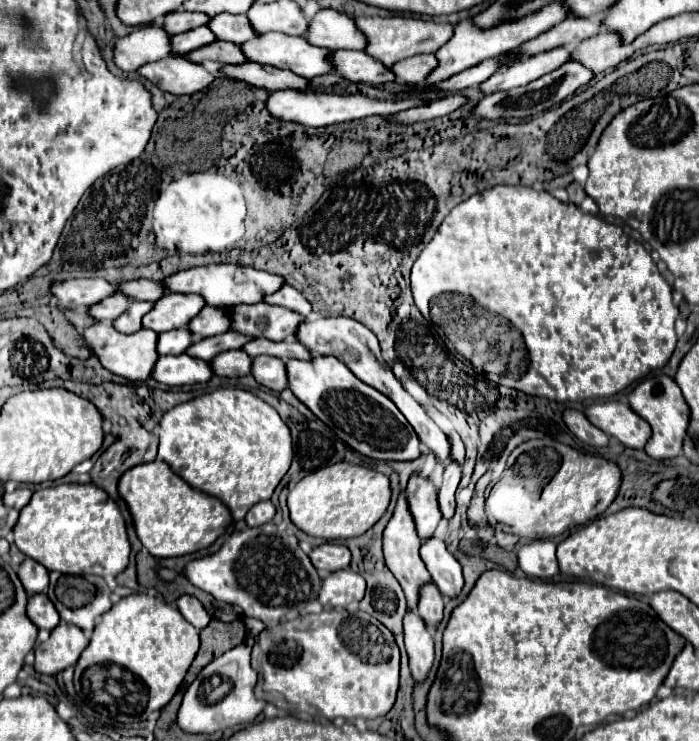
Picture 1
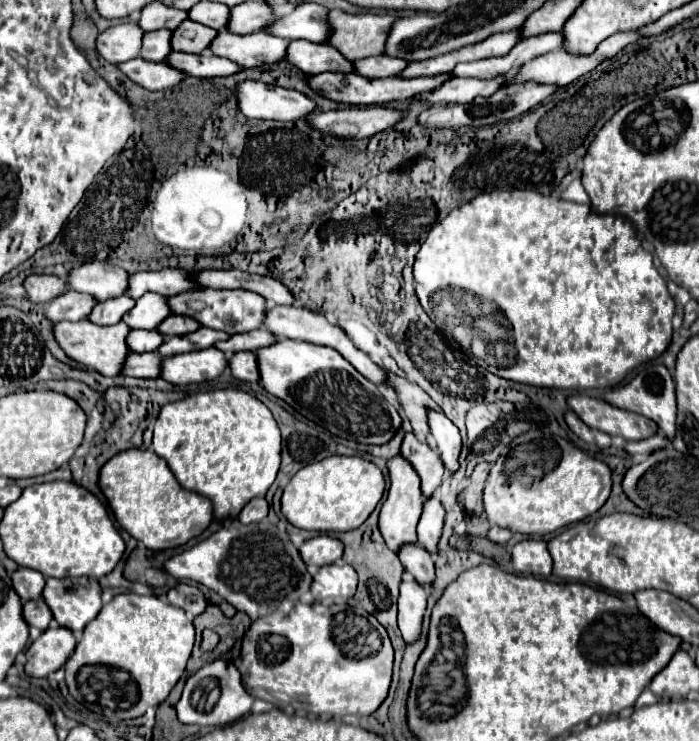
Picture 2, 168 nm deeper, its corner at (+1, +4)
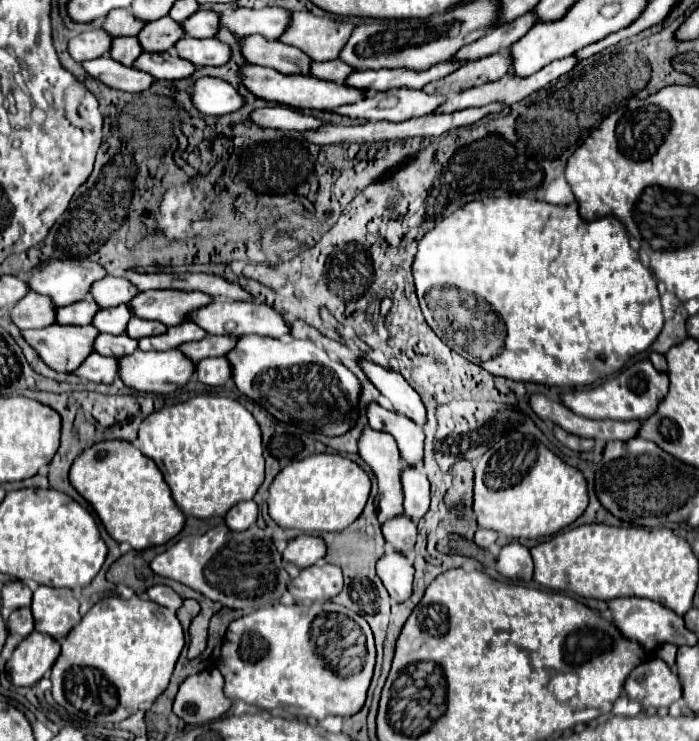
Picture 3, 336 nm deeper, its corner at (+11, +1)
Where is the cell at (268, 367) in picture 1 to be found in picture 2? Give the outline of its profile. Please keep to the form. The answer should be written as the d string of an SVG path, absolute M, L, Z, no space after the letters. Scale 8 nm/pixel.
M245 351L239 355L233 355L229 359L229 367L233 377L241 381L259 381L259 363L257 363L257 353Z

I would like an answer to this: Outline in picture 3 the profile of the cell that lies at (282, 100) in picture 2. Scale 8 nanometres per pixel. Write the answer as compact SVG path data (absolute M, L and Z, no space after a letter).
M199 78L189 92L193 108L205 116L225 116L245 104L237 90L219 78Z

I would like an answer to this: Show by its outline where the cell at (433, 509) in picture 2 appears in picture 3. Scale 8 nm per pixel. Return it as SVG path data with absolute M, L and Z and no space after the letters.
M405 466L401 470L401 484L403 484L403 496L405 496L405 512L419 520L429 510L429 480L421 466Z

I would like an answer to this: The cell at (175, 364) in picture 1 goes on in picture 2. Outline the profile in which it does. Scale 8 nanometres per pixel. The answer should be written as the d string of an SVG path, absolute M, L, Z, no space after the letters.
M133 353L127 357L123 375L159 379L159 367L161 365L163 365L163 357L157 353Z

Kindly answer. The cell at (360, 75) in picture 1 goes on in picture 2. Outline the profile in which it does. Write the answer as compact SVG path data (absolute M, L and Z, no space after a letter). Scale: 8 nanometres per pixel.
M291 41L287 49L287 61L299 67L309 75L319 73L355 73L353 61L339 55L335 47L329 43L307 43L307 41Z

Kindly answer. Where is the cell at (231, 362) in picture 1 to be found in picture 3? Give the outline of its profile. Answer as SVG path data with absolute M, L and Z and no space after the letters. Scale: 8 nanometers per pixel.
M135 350L133 354L127 354L125 358L117 358L117 376L123 380L125 386L135 388L139 392L168 395L181 388L183 384L187 384L193 372L195 372L195 364L187 360L179 350L165 350L165 352Z

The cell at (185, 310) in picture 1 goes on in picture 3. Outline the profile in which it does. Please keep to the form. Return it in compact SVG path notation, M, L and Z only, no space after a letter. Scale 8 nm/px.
M127 304L115 306L115 308L101 308L95 316L93 316L93 326L99 332L107 332L107 334L123 334L125 326L131 318L131 312L127 308Z

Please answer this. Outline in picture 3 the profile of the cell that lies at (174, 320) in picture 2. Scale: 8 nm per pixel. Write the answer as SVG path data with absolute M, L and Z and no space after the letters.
M133 316L129 320L129 326L125 328L125 334L129 334L131 338L143 338L143 336L153 336L153 334L163 334L165 330L167 326L161 322L149 322L149 320Z

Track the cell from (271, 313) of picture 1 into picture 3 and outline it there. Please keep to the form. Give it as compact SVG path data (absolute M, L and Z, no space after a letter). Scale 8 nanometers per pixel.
M145 290L129 300L129 310L133 316L145 320L159 320L167 326L185 322L187 314L209 304L213 298L199 292L181 292L181 290Z

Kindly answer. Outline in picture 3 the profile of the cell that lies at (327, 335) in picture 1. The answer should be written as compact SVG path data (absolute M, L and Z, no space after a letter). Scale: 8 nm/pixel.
M213 300L209 306L203 306L193 314L193 322L201 326L207 334L215 336L245 336L245 334L259 334L259 336L269 336L269 338L281 338L289 334L287 322L267 304L263 302L221 302Z

